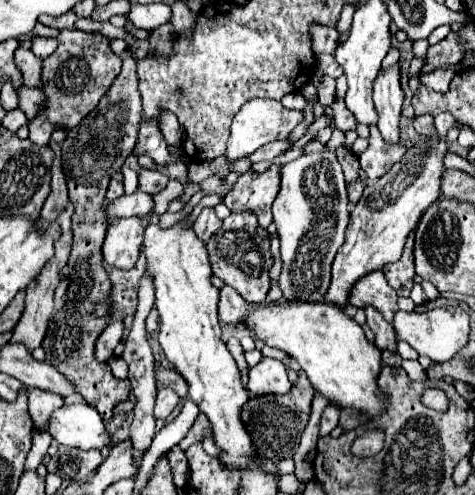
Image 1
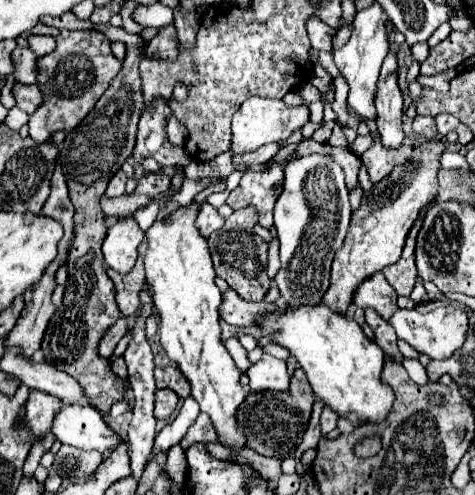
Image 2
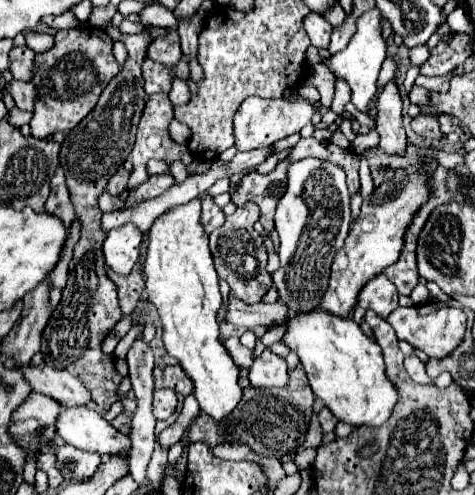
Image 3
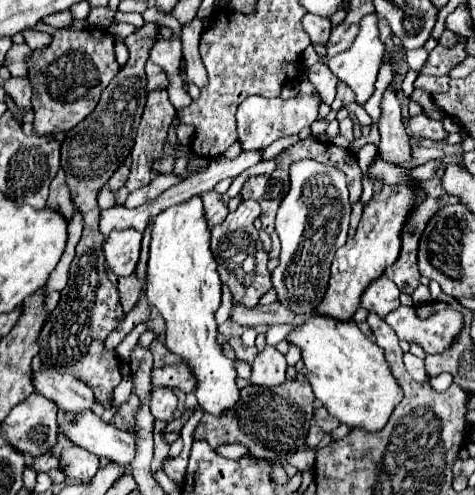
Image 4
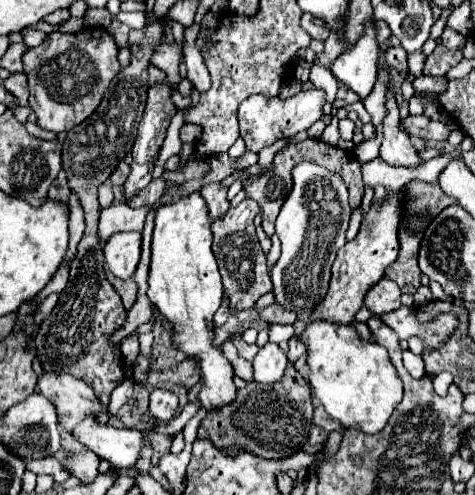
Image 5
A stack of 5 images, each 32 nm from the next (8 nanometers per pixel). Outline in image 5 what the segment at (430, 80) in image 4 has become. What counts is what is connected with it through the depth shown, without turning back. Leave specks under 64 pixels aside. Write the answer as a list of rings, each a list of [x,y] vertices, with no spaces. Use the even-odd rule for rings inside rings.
[[[420,76],[414,80],[414,90],[416,92],[430,92],[430,94],[440,94],[444,92],[444,86],[448,84],[448,78],[434,78],[434,76]]]

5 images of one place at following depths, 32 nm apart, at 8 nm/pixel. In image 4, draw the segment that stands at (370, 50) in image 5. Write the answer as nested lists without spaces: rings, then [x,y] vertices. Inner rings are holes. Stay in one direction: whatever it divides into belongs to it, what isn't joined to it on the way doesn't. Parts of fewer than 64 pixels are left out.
[[[372,12],[372,14],[368,14],[368,16],[364,16],[364,18],[360,20],[360,32],[358,32],[356,40],[352,42],[352,46],[350,46],[346,52],[340,52],[340,54],[336,54],[334,58],[329,59],[319,56],[311,46],[312,45],[308,46],[303,52],[304,64],[307,67],[311,67],[317,62],[327,64],[328,68],[332,70],[332,74],[334,74],[338,80],[346,82],[346,84],[354,90],[354,94],[356,94],[356,104],[364,106],[364,104],[368,102],[368,98],[372,96],[372,92],[374,92],[376,74],[378,74],[378,70],[380,70],[380,66],[382,66],[382,60],[384,60],[384,44],[382,44],[382,40],[380,40],[378,16],[376,16],[376,12]]]

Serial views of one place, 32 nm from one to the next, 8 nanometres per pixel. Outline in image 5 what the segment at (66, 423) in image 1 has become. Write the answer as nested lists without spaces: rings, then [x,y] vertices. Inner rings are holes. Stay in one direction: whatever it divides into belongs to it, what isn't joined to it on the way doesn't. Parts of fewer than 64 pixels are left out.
[[[86,416],[72,430],[72,436],[96,456],[108,460],[116,468],[134,466],[142,450],[142,434],[138,430],[98,424],[96,416]]]

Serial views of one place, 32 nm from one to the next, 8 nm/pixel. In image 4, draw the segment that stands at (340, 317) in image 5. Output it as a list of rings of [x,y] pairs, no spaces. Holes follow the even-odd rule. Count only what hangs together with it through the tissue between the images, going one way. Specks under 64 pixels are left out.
[[[408,178],[404,184],[396,184],[396,186],[384,184],[380,192],[374,192],[370,202],[364,206],[354,236],[346,240],[344,248],[336,250],[330,284],[326,296],[316,308],[316,314],[324,314],[336,320],[352,320],[356,308],[360,306],[360,296],[366,290],[366,286],[372,280],[376,280],[380,274],[384,274],[384,268],[388,268],[398,260],[400,246],[402,246],[400,240],[402,226],[406,224],[412,208],[420,204],[420,200],[424,200],[424,190],[414,178]]]

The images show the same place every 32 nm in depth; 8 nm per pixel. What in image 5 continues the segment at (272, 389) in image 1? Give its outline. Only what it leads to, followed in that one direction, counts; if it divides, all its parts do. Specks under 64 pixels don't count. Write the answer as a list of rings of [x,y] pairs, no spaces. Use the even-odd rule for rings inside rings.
[[[266,344],[256,354],[252,366],[254,366],[254,382],[260,384],[276,384],[282,380],[286,370],[286,354],[276,344]]]

